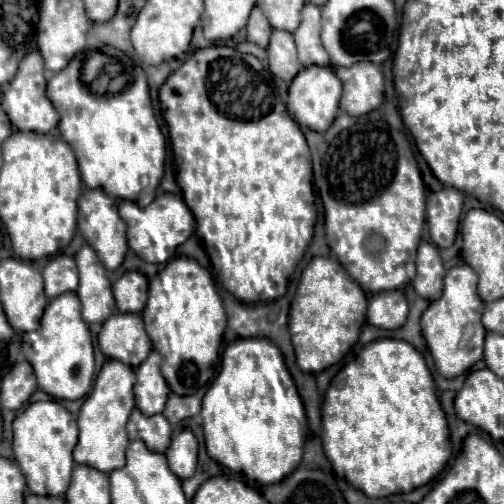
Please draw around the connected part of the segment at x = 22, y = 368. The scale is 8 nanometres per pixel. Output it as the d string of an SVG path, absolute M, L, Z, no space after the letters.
M19 360L1 380L1 408L19 410L35 392L35 374L27 360Z

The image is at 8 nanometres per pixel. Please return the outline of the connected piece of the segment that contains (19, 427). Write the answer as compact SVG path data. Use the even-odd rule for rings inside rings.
M57 400L33 402L13 420L13 456L27 478L27 488L39 496L63 496L73 470L73 448L77 444L77 422Z

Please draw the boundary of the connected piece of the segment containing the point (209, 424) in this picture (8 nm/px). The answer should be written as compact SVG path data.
M237 338L221 354L221 370L201 404L207 454L221 466L245 474L259 484L277 484L289 476L303 456L307 420L301 396L283 362L281 350L269 338Z

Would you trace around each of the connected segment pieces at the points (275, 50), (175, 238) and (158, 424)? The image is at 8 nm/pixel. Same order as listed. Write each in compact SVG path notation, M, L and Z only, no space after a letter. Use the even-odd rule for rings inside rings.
M273 30L271 44L267 46L267 54L269 54L269 70L271 70L271 74L285 80L287 84L301 70L291 32Z
M161 194L157 196L149 206L139 208L135 202L127 202L123 200L119 204L119 214L123 216L125 224L127 224L127 244L129 248L143 258L145 262L167 262L173 258L175 250L179 244L183 244L195 230L195 218L189 210L187 216L187 204L181 196L175 194Z
M137 408L127 422L129 440L143 440L153 452L165 452L171 444L171 424L163 414L143 416Z

